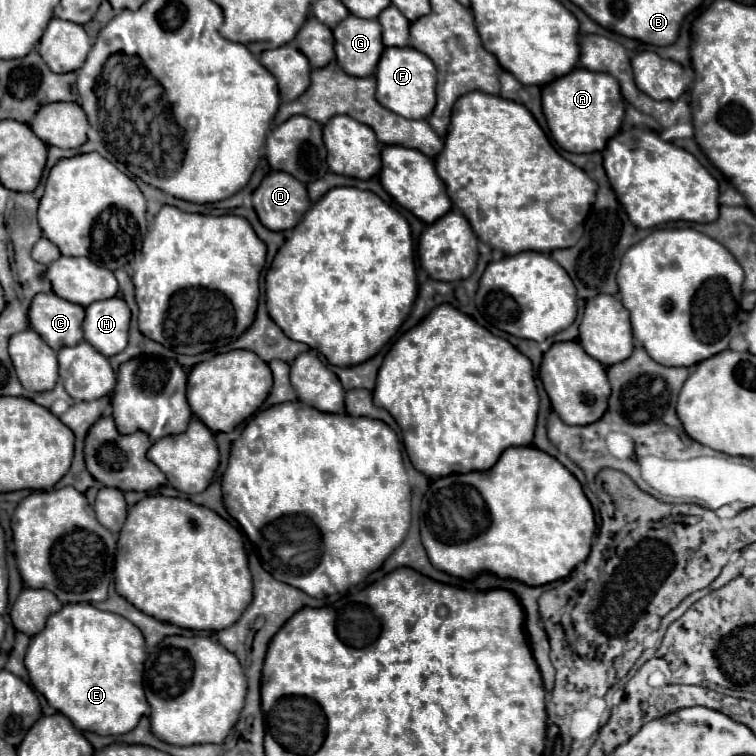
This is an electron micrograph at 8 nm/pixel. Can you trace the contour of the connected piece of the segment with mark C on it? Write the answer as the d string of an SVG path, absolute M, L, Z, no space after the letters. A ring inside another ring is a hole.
M53 291L35 295L29 307L31 329L55 351L67 345L77 345L83 339L83 319L85 309L81 305L69 303Z

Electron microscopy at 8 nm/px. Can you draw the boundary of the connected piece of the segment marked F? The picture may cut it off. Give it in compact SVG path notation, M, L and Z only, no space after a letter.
M387 47L375 71L377 77L377 101L389 111L405 119L427 119L435 107L437 69L427 55L411 47Z

